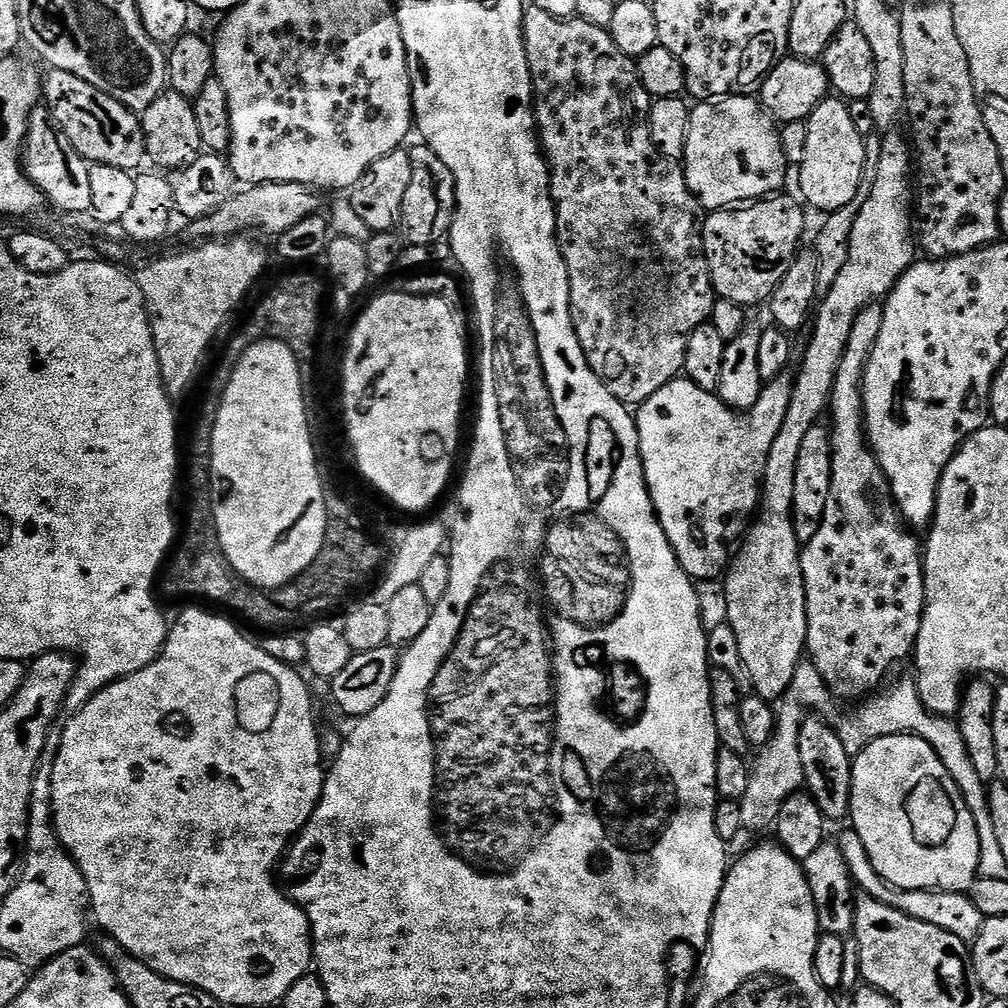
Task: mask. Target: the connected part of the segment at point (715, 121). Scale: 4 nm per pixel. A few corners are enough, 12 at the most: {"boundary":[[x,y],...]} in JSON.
{"boundary":[[751,95],[700,102],[684,177],[704,210],[779,193],[780,128]]}

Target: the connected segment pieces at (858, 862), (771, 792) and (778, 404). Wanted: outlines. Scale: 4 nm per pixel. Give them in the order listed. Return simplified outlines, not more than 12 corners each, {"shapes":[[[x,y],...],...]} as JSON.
{"shapes":[[[851,826],[838,838],[863,895],[965,942],[986,917],[962,892],[902,890],[874,870]],[[811,662],[796,669],[776,733],[751,765],[742,829],[764,828],[764,804],[801,791],[804,708],[834,701]],[[797,369],[747,412],[677,378],[635,413],[652,505],[693,581],[757,511]]]}

